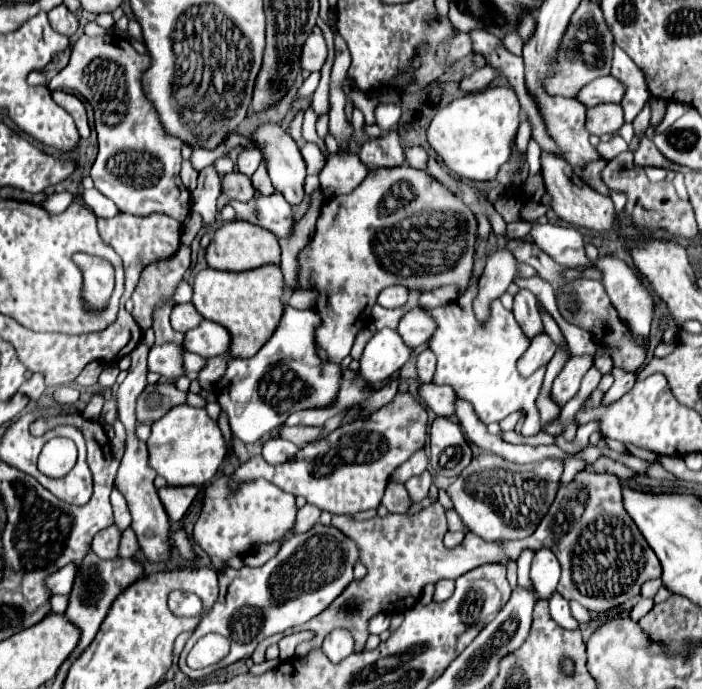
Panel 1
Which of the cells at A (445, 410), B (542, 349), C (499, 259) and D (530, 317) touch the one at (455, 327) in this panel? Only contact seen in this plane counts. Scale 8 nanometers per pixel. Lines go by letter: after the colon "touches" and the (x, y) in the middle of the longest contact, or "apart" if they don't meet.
A: touches (445, 384)
B: touches (519, 359)
C: touches (473, 309)
D: touches (520, 326)

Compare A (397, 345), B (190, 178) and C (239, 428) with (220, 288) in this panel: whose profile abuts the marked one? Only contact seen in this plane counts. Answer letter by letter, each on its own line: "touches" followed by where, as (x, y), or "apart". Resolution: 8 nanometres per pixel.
A: apart
B: apart
C: touches (265, 343)

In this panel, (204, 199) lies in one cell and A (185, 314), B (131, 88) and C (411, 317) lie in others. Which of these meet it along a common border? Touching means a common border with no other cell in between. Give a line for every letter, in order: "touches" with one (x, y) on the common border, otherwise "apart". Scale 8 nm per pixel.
A: apart
B: touches (190, 201)
C: apart

